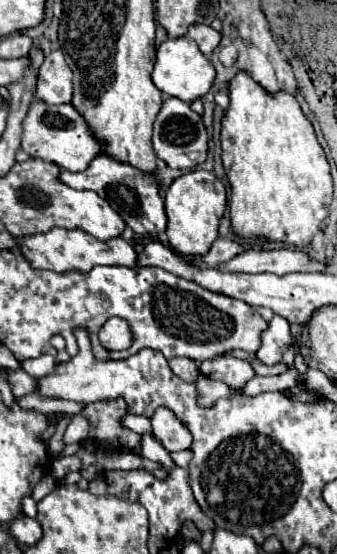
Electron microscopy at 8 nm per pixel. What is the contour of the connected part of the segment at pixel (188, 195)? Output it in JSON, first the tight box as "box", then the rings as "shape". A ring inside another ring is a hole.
{"box":[165,170,227,256],"shape":[[[193,170],[173,180],[165,194],[165,212],[169,218],[167,236],[171,248],[175,248],[175,252],[183,256],[205,256],[217,238],[219,220],[223,218],[225,206],[227,206],[225,186],[215,174],[207,170]]]}

